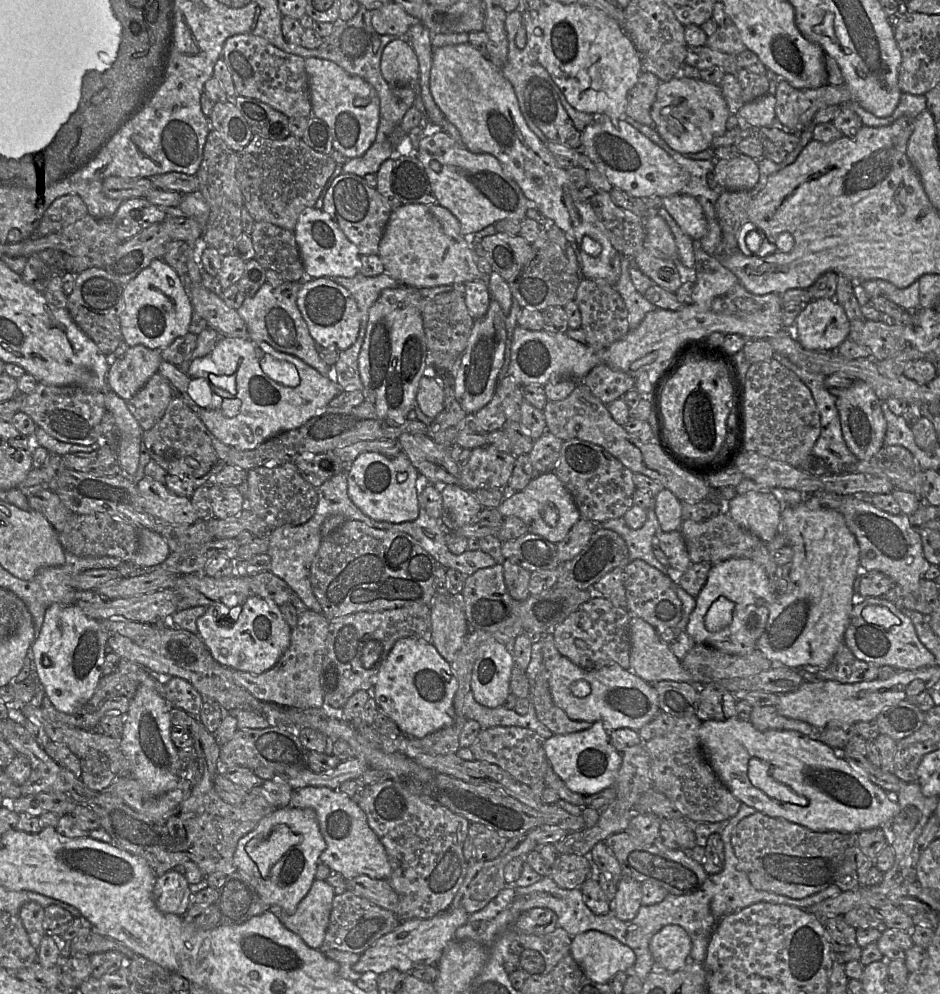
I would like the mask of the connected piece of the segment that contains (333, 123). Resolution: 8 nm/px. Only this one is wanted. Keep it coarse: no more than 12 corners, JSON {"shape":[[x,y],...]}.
{"shape":[[305,59],[312,116],[334,150],[376,141],[379,97],[336,63]]}

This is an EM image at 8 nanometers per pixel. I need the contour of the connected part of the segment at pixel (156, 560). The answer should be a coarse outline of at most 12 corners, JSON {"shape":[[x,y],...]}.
{"shape":[[141,528],[130,561],[156,568],[171,551],[162,536]]}

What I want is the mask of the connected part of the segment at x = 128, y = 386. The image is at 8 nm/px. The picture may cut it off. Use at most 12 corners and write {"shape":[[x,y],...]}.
{"shape":[[129,347],[108,386],[128,401],[158,372],[160,350]]}

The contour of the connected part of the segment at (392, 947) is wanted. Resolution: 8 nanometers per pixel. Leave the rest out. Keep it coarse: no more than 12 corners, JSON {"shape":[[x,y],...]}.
{"shape":[[464,908],[401,921],[352,969],[379,975],[436,966]]}

